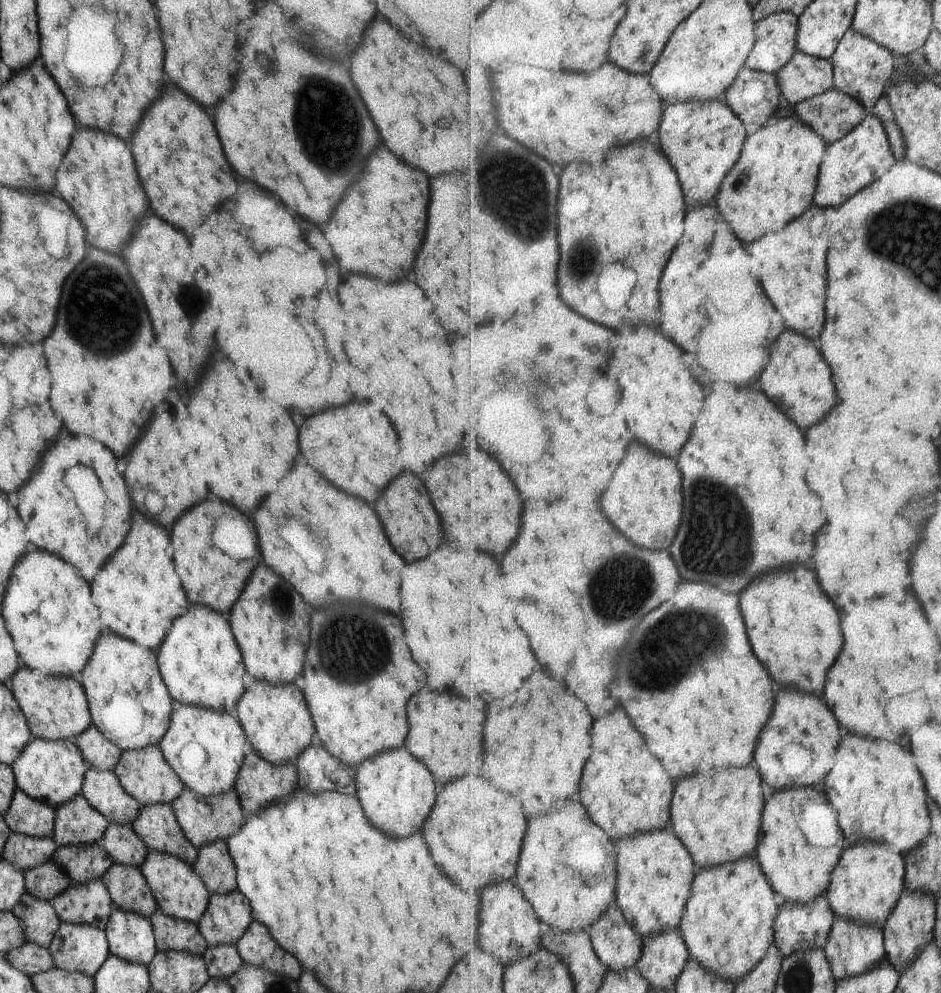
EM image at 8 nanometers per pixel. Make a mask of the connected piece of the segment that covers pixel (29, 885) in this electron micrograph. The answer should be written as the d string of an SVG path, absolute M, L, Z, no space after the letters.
M51 860L23 870L22 874L25 892L29 892L33 898L38 900L50 901L53 896L60 894L70 884L67 874Z

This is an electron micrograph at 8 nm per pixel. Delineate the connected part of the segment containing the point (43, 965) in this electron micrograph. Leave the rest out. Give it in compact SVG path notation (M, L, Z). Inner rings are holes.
M28 941L5 953L5 960L21 974L29 977L54 968L49 950Z

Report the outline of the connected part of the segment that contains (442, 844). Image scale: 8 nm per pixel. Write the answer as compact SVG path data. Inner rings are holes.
M463 776L443 786L421 828L435 866L463 890L515 881L525 832L527 818L521 800L497 790L483 776Z

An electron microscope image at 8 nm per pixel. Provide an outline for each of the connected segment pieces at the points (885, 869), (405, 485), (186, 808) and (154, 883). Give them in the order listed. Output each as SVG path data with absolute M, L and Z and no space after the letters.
M865 840L859 844L848 845L841 856L840 865L833 870L829 886L829 904L834 914L841 918L851 918L857 922L886 926L892 911L896 909L906 887L906 864L904 855L885 842Z
M403 472L397 476L389 486L383 490L383 494L375 502L375 512L383 524L383 530L387 534L387 540L391 542L393 550L405 560L413 562L417 558L423 558L431 550L435 550L443 538L439 518L429 502L429 496L425 492L425 486L419 478L415 478L409 472Z
M183 786L177 798L171 800L170 806L183 835L197 849L207 842L212 842L215 838L227 839L237 830L244 818L239 799L233 788L221 794L213 794L213 796L199 796L199 794L194 794L193 790L189 790L189 786Z
M149 850L139 868L162 914L188 922L199 921L207 907L209 893L192 866L187 866L181 858L175 858L171 854Z

